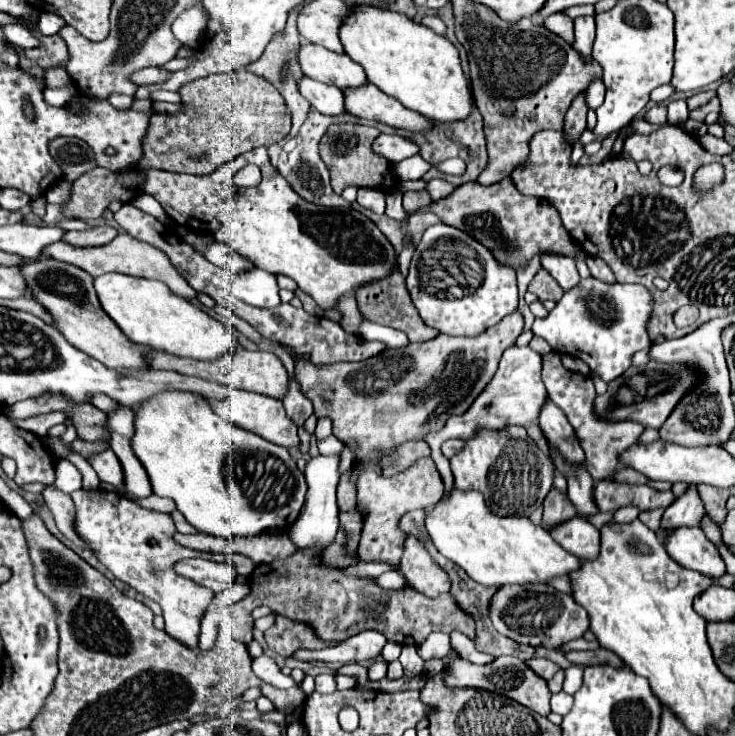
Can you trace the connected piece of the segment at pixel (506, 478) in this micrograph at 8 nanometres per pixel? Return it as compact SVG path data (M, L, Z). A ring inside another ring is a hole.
M507 425L503 429L477 429L477 433L465 441L465 447L451 457L451 471L457 489L475 489L485 495L497 515L529 517L541 507L545 495L553 487L553 463L529 439L525 427Z

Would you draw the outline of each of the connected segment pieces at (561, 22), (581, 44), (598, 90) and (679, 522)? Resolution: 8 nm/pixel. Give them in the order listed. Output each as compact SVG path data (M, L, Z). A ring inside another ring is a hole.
M553 13L553 15L545 17L543 25L545 25L549 31L553 31L555 35L563 37L567 43L573 41L573 19L567 17L565 13Z
M577 17L575 19L575 41L573 41L573 49L587 63L593 63L593 57L591 57L593 41L595 41L595 21L593 21L593 17Z
M601 77L591 79L589 87L585 89L585 103L587 103L587 107L589 107L589 109L597 109L597 107L603 103L603 97L605 97L603 79L601 79Z
M689 485L689 489L665 509L665 515L661 519L661 529L659 529L661 539L669 529L699 525L703 515L705 515L705 505L697 493L697 485Z

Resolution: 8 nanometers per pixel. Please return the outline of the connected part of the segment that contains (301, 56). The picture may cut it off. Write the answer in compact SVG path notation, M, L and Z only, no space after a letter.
M305 43L297 53L301 71L321 83L335 85L339 89L363 85L367 81L363 69L345 53L333 53L321 45Z

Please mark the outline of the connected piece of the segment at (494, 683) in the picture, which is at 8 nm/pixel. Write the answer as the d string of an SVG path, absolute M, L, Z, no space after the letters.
M451 655L451 663L445 669L443 675L443 683L449 689L463 689L463 687L473 687L473 689L487 689L499 695L505 695L509 699L515 699L517 703L541 713L541 715L549 715L551 707L549 707L549 689L547 689L547 681L543 677L539 677L531 667L527 667L527 663L519 657L511 657L511 655L503 655L497 657L493 663L489 665L475 665L467 659L461 659L459 655Z

